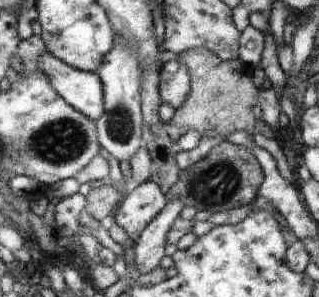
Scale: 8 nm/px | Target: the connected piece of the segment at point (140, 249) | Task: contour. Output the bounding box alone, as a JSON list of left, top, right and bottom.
[132,200,183,274]

